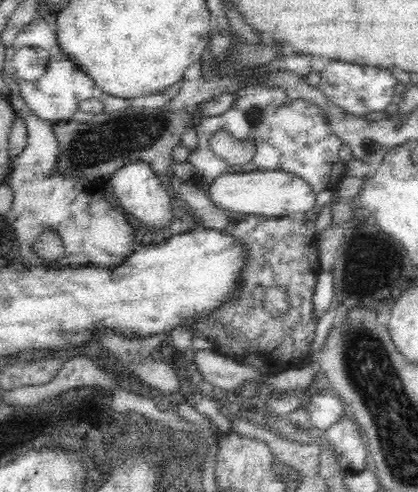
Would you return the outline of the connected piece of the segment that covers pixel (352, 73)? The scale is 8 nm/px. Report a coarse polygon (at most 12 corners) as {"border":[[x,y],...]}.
{"border":[[322,62],[326,99],[354,116],[382,112],[401,88],[388,68]]}

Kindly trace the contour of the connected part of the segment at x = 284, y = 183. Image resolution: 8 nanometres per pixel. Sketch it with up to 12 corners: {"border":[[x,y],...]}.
{"border":[[276,170],[222,173],[205,191],[241,216],[305,213],[316,195]]}

